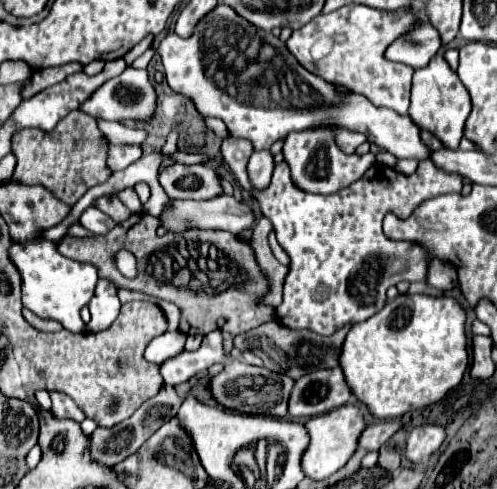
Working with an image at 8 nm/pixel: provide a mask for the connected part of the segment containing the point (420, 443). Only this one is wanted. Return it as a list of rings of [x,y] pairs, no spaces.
[[[437,424],[417,426],[407,436],[405,456],[417,464],[417,462],[421,462],[421,456],[431,456],[433,452],[437,452],[441,448],[441,444],[445,442],[445,436],[447,436],[447,432],[443,426],[437,426]]]

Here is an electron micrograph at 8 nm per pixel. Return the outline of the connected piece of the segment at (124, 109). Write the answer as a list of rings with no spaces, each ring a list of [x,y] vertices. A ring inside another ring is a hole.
[[[125,68],[123,74],[119,74],[117,78],[111,78],[109,82],[105,82],[105,84],[81,106],[83,112],[87,112],[89,116],[95,116],[95,118],[113,120],[113,122],[133,120],[133,122],[143,122],[143,124],[151,124],[151,120],[153,120],[153,116],[155,116],[155,108],[157,108],[155,84],[151,82],[147,70],[137,70],[137,68]]]

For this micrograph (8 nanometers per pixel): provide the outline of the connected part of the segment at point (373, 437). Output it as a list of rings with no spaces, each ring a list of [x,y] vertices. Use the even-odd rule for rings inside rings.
[[[383,420],[377,424],[367,426],[367,430],[359,438],[359,446],[367,450],[379,450],[397,430],[401,430],[405,424],[401,420]]]

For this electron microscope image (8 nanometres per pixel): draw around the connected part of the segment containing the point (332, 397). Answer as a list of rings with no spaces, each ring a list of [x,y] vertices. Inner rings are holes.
[[[341,368],[315,370],[311,374],[301,376],[295,382],[289,400],[289,416],[291,418],[319,416],[351,400],[353,392],[349,390]]]

